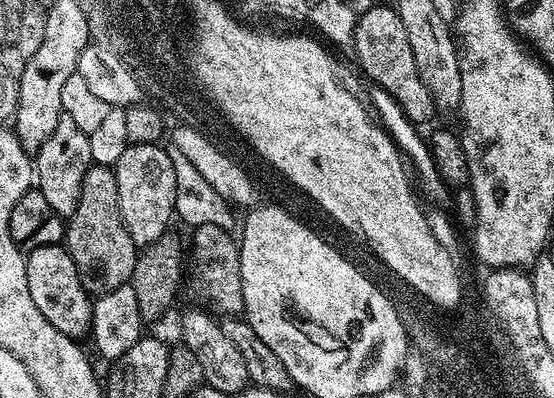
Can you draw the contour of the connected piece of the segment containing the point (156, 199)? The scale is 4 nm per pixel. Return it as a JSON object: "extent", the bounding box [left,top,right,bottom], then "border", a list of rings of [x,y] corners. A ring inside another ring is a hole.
{"extent":[114,144,177,249],"border":[[[128,144],[125,154],[114,164],[117,178],[117,202],[125,230],[133,238],[136,249],[149,247],[157,238],[168,235],[171,220],[176,219],[175,195],[177,184],[174,182],[173,164],[166,147],[159,144]]]}

